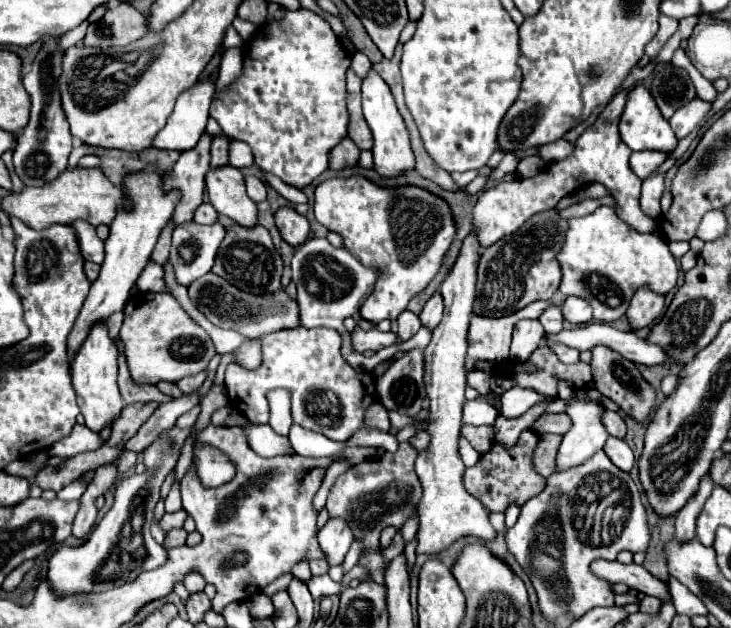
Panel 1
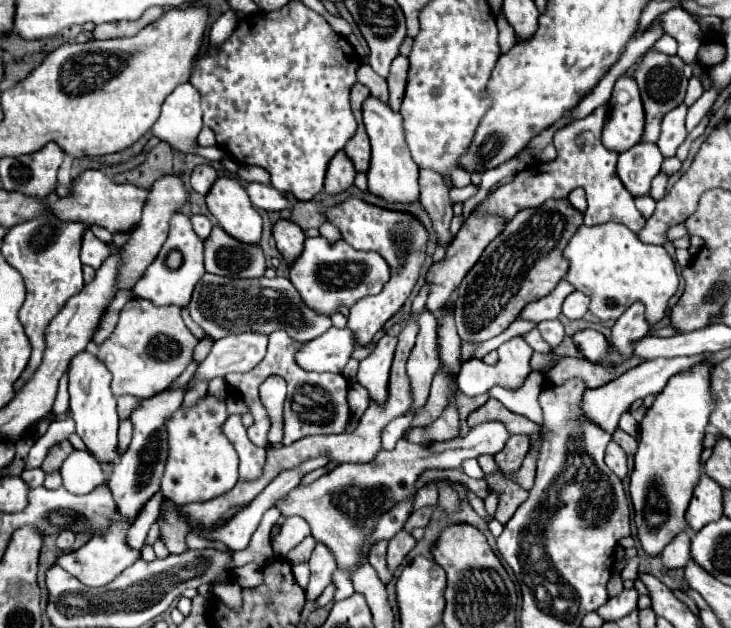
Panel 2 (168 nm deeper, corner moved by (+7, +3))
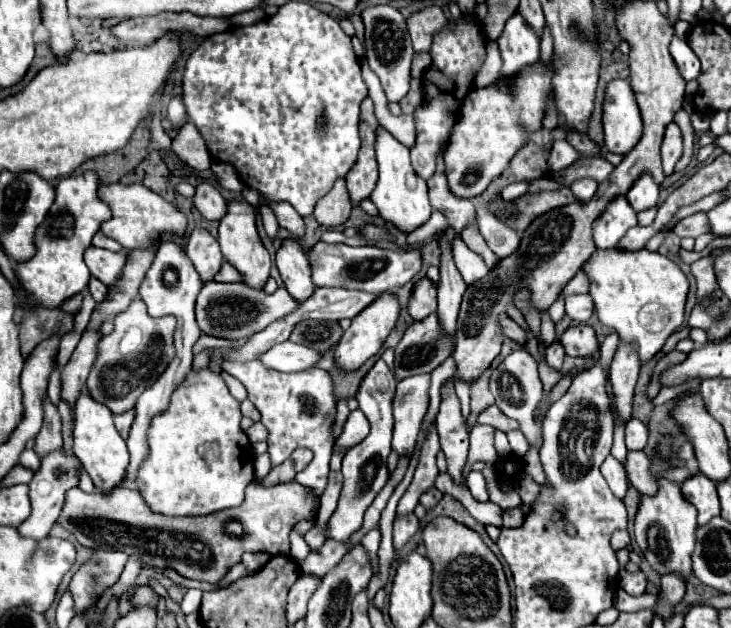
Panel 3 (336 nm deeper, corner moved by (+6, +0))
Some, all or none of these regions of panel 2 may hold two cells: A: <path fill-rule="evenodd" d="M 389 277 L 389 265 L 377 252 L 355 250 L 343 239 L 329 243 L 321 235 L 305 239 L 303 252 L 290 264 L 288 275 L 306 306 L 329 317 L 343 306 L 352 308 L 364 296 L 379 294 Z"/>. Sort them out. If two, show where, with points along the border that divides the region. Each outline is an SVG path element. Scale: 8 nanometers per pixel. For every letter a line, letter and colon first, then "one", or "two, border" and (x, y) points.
A: one

